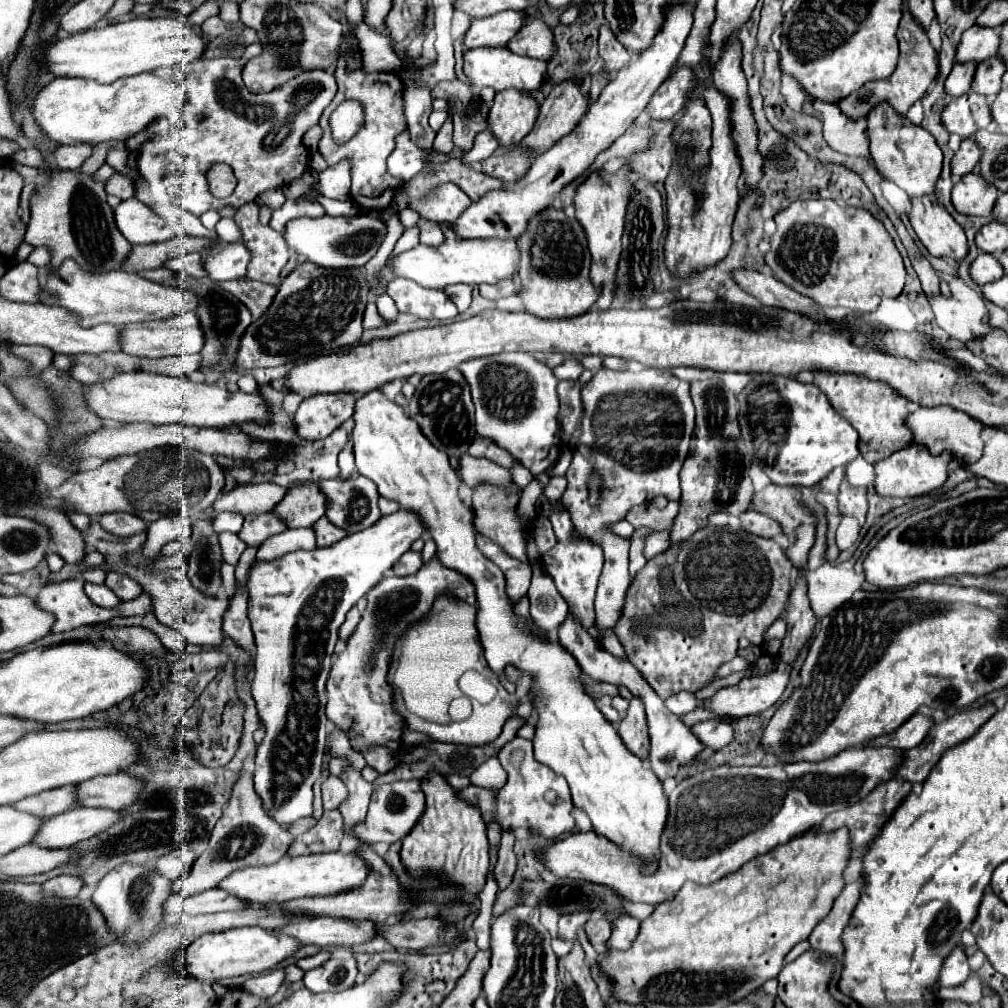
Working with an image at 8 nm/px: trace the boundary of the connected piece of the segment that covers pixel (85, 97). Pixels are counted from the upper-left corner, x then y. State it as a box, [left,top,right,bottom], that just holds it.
[32,73,186,145]

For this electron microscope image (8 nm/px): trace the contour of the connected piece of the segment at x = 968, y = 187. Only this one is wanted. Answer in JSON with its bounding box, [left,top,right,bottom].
[952,173,998,217]

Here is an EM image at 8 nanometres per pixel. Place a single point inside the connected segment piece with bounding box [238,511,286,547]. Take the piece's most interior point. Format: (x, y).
(256, 528)

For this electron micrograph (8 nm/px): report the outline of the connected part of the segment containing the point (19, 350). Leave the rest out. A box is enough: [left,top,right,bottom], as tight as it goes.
[10,345,52,373]

